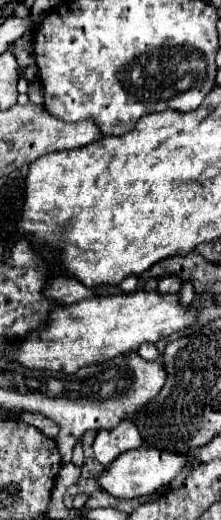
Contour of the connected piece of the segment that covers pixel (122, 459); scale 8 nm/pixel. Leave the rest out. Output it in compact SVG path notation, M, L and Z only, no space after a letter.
M139 447L139 449L125 451L125 453L117 455L117 459L113 463L109 463L109 467L105 467L99 473L97 483L99 483L99 487L105 493L109 493L113 497L119 497L119 499L151 495L163 483L171 483L183 471L185 461L187 461L185 455L161 451L161 449L155 449L155 447L149 447L149 449L147 447Z

